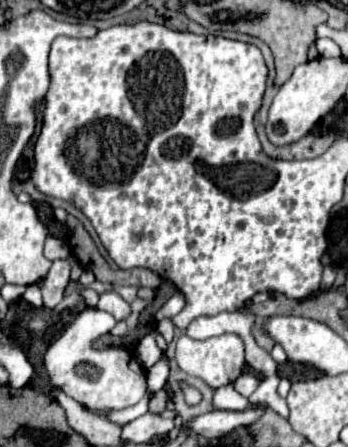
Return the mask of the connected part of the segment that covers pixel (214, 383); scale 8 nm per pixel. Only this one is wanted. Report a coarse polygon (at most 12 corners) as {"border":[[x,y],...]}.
{"border":[[184,334],[180,370],[212,388],[232,384],[244,368],[238,334],[194,340]]}

